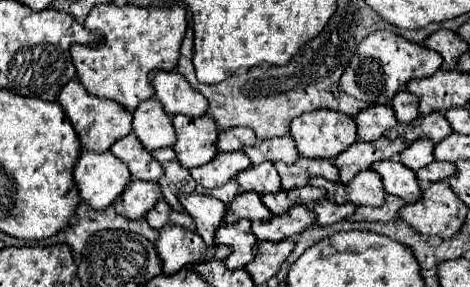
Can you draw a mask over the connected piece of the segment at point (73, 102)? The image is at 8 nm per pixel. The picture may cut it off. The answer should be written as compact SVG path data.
M72 79L58 95L58 103L64 107L72 127L76 129L80 143L88 151L106 151L110 149L118 139L126 137L132 131L132 111L128 111L124 105L110 101L110 99L98 99L90 95L78 79Z

